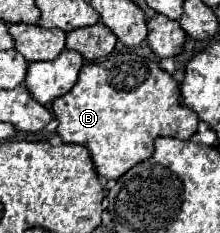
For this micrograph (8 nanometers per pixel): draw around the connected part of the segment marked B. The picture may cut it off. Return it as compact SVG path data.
M121 53L101 63L85 65L75 87L53 101L59 119L57 133L65 143L79 143L91 151L97 173L119 179L135 163L155 153L157 137L179 137L183 141L197 133L199 117L181 103L179 83L153 59Z

